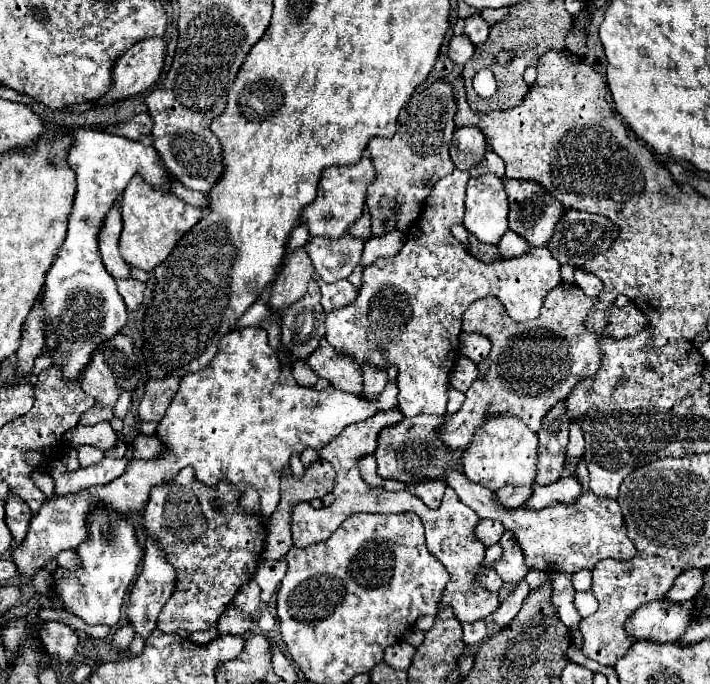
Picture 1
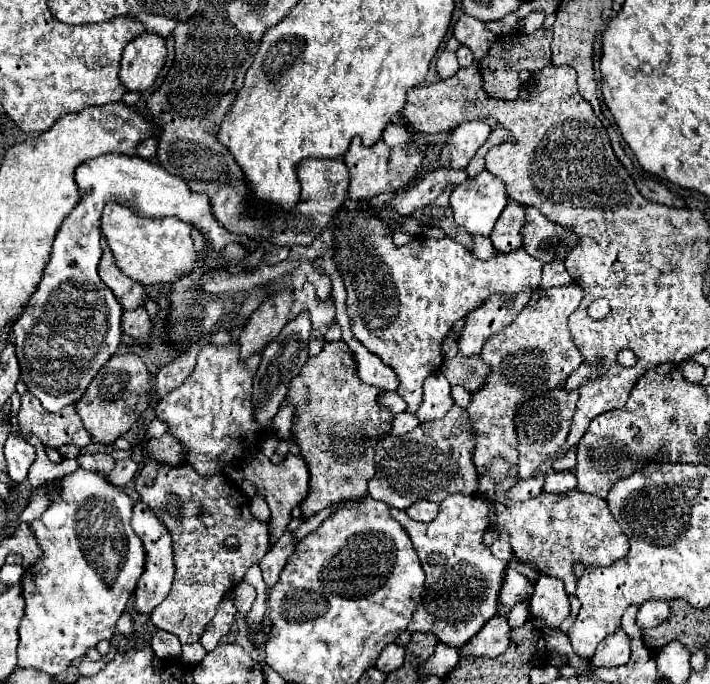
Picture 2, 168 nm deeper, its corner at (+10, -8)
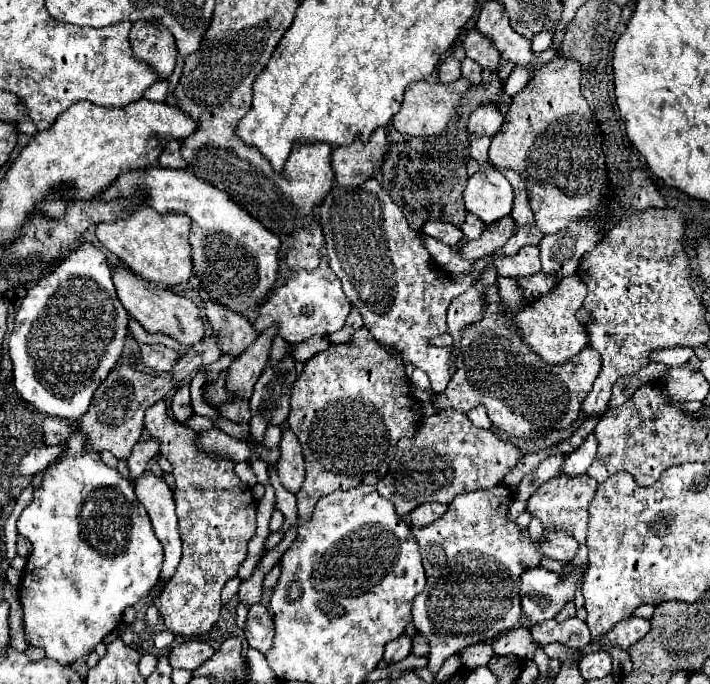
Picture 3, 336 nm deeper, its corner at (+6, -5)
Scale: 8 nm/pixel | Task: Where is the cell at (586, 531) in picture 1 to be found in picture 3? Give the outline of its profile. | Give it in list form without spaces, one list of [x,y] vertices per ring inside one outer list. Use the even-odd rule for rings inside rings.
[[[559,474],[553,480],[547,480],[545,484],[541,484],[541,488],[537,488],[537,492],[529,498],[527,510],[533,516],[541,518],[545,530],[563,528],[569,534],[573,534],[579,544],[583,544],[585,542],[585,536],[587,536],[587,520],[589,520],[587,506],[589,506],[589,502],[595,496],[597,486],[599,486],[597,480],[589,478],[587,474],[581,474],[581,476],[565,476],[565,474]]]

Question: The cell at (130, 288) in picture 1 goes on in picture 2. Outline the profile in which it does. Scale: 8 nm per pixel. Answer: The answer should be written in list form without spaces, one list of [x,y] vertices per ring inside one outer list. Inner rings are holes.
[[[137,307],[133,311],[123,311],[121,327],[125,333],[133,335],[137,341],[147,341],[151,323],[149,323],[149,315],[147,315],[145,307]]]

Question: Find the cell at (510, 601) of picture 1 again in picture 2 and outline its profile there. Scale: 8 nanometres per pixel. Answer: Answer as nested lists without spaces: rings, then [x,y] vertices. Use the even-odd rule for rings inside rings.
[[[495,615],[465,647],[461,647],[461,657],[497,657],[505,653],[509,645],[509,631],[511,627],[507,617]]]

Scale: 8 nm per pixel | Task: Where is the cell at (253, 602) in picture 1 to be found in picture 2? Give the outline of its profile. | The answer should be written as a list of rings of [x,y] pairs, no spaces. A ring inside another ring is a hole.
[[[223,599],[223,603],[217,609],[217,615],[213,617],[213,621],[207,625],[205,633],[199,639],[207,651],[213,651],[219,645],[221,637],[225,637],[229,633],[231,625],[235,623],[235,615],[237,615],[237,607],[235,607],[233,599]]]

